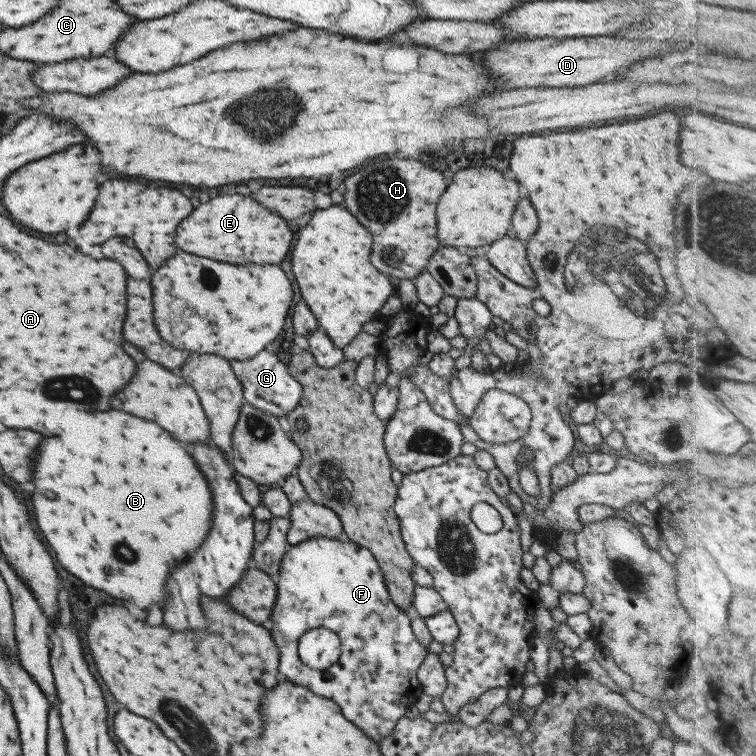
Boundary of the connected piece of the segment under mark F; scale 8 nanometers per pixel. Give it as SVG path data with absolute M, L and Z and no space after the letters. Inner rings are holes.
M310 538L296 545L288 545L280 561L280 572L274 577L277 584L276 602L271 612L269 631L279 650L278 672L293 683L309 688L314 694L333 700L343 715L374 741L388 736L406 710L414 706L423 694L423 686L417 679L417 670L426 658L427 648L413 633L413 620L392 602L382 569L374 555L364 547L355 545L348 538ZM313 628L333 630L341 642L342 653L338 662L328 669L314 670L299 657L297 648L301 634Z

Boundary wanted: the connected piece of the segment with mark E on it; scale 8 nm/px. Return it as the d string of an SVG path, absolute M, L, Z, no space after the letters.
M242 194L218 196L200 204L176 228L176 244L180 250L232 264L280 264L292 246L290 242L292 232L284 220Z

